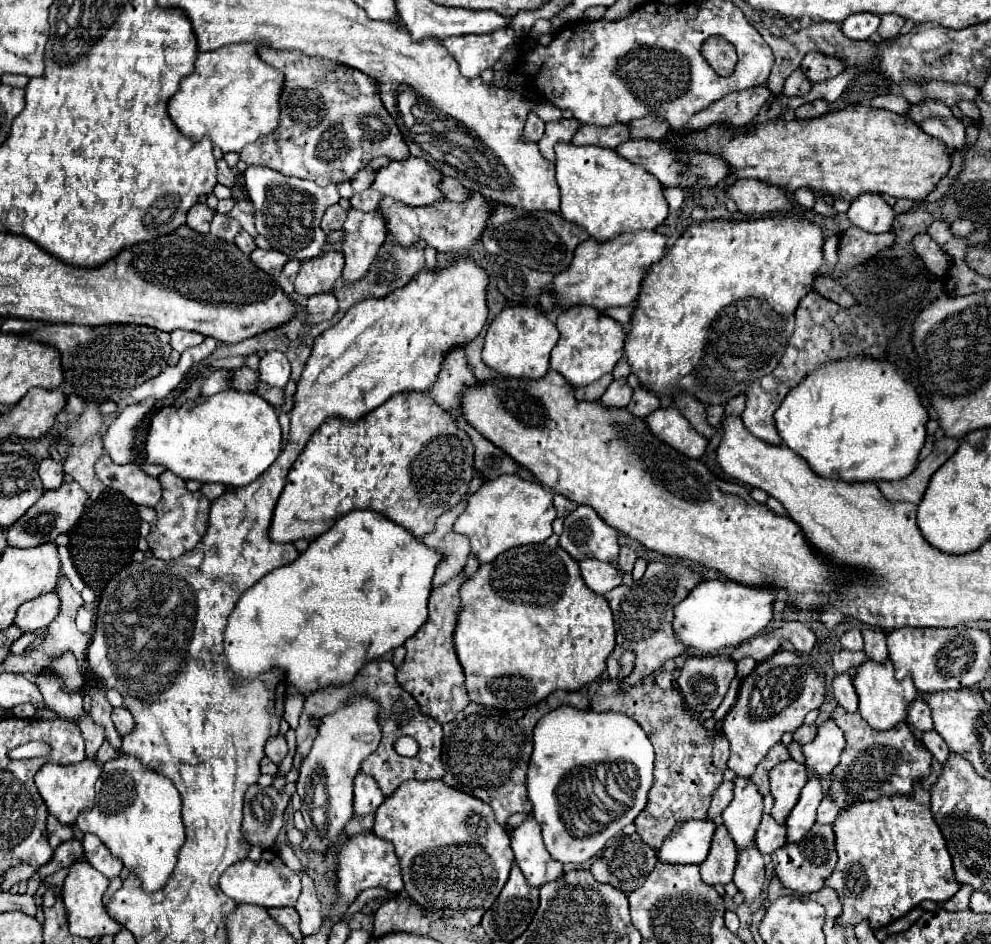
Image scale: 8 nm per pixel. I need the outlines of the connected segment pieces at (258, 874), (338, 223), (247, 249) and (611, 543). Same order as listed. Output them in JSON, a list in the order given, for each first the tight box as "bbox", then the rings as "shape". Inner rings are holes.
[{"bbox":[219,849,301,909],"shape":[[[267,849],[267,851],[263,851],[259,861],[245,859],[243,863],[237,863],[237,865],[229,867],[221,875],[219,887],[235,903],[251,903],[251,905],[259,905],[259,907],[265,907],[265,909],[267,907],[295,907],[297,895],[301,893],[301,879],[295,871],[291,871],[281,861],[277,851]]]},{"bbox":[321,205,347,235],"shape":[[[333,205],[333,207],[329,207],[325,211],[323,221],[321,221],[321,229],[329,235],[329,233],[333,233],[337,229],[343,229],[345,219],[347,219],[347,211],[341,205]]]},{"bbox":[235,231,255,255],"shape":[[[241,231],[241,233],[235,237],[235,245],[241,247],[241,251],[243,251],[245,255],[249,255],[249,253],[255,249],[255,241],[253,241],[253,237],[249,237],[245,231]]]},{"bbox":[559,505,619,561],"shape":[[[579,505],[565,517],[563,535],[559,547],[563,547],[573,559],[595,557],[599,561],[615,561],[619,555],[617,531],[609,527],[589,505]]]}]

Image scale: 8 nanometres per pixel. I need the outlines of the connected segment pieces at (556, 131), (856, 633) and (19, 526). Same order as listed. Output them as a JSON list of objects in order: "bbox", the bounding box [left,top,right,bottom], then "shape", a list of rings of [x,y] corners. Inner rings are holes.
[{"bbox":[537,119,581,163],"shape":[[[561,119],[561,121],[555,121],[555,123],[547,123],[545,135],[537,143],[541,155],[547,161],[555,163],[555,145],[557,143],[569,143],[579,125],[581,123],[577,123],[577,119]]]},{"bbox":[841,629,863,651],"shape":[[[851,629],[847,633],[843,633],[841,637],[841,647],[845,651],[863,651],[863,637],[859,629]]]},{"bbox":[5,481,87,547],"shape":[[[75,481],[63,483],[55,491],[45,491],[41,499],[33,507],[29,507],[29,511],[21,519],[17,519],[17,523],[5,529],[7,543],[13,547],[39,547],[45,543],[53,543],[57,535],[69,531],[77,523],[85,501],[87,501],[87,493]]]}]

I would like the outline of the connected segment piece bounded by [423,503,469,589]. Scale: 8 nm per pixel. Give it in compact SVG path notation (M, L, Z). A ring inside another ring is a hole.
M461 503L461 507L453 507L453 511L445 511L445 515L437 519L437 531L433 531L433 535L427 535L423 539L427 547L441 551L441 563L435 569L435 577L431 585L433 589L457 577L463 571L465 561L469 557L469 541L463 535L453 533L451 529L457 515L461 515L463 509L465 509L465 503Z

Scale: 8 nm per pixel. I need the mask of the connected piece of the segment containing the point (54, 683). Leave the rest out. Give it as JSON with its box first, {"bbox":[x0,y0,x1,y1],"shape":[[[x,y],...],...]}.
{"bbox":[33,673,87,723],"shape":[[[43,673],[43,675],[35,675],[33,683],[39,687],[47,707],[55,711],[61,719],[79,723],[87,715],[87,711],[83,709],[83,697],[79,693],[65,689],[57,677]]]}

